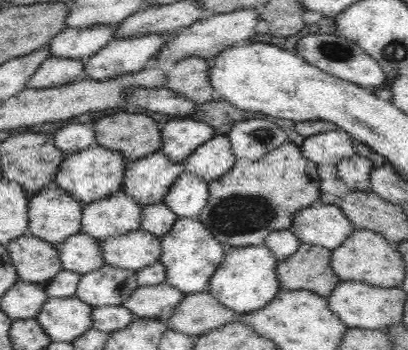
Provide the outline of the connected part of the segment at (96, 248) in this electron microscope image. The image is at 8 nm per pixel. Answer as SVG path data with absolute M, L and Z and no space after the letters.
M75 233L56 245L62 267L71 272L85 274L105 265L100 241L85 233Z

